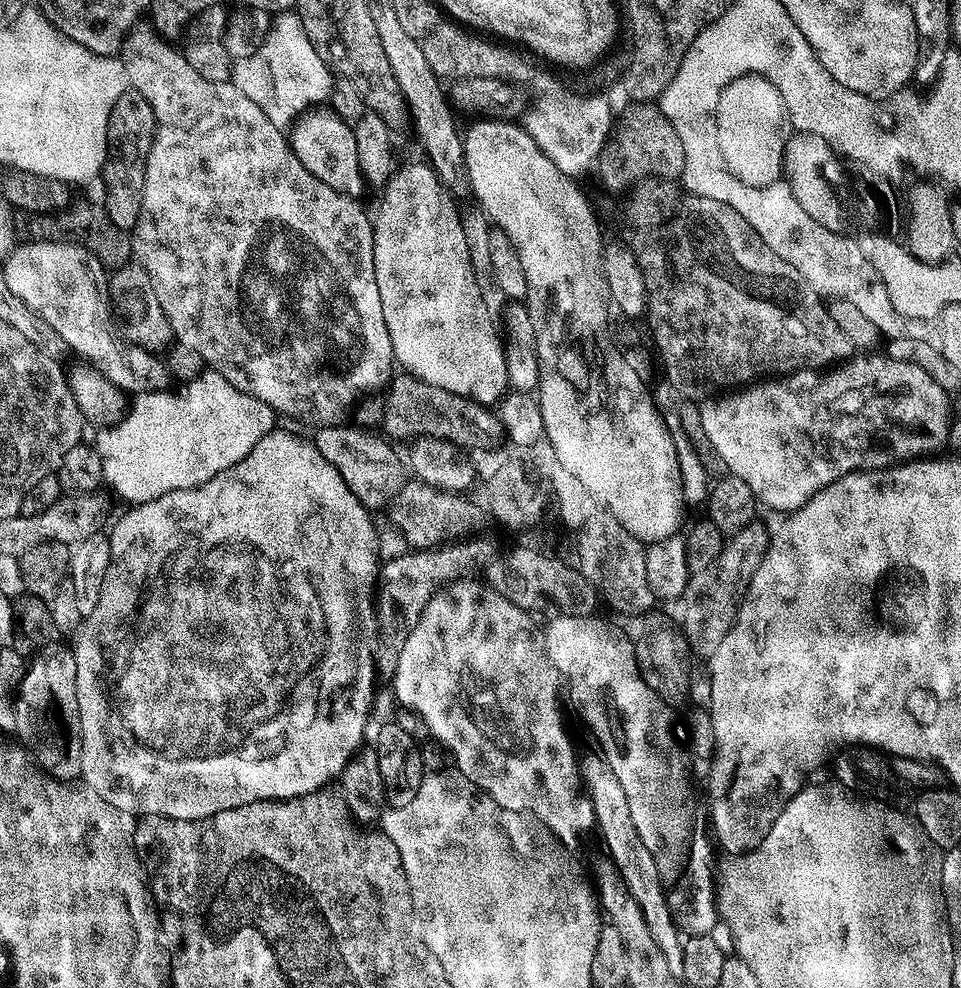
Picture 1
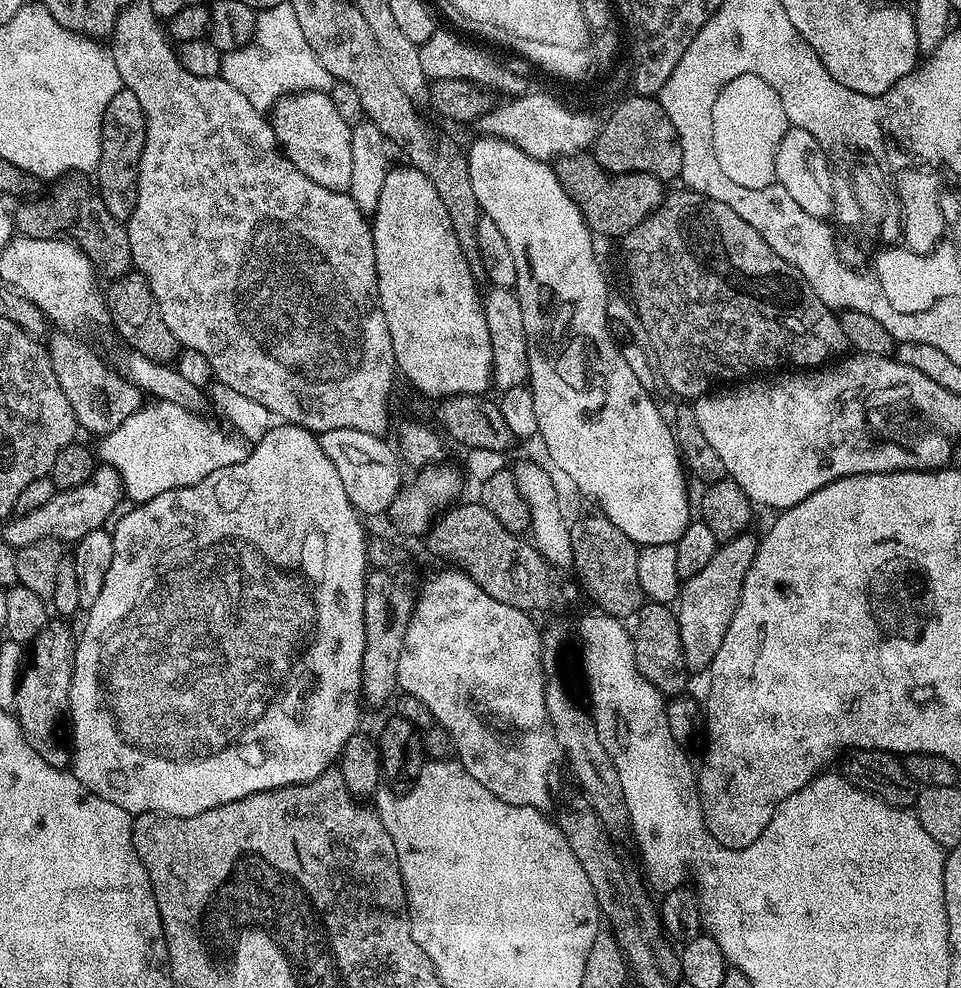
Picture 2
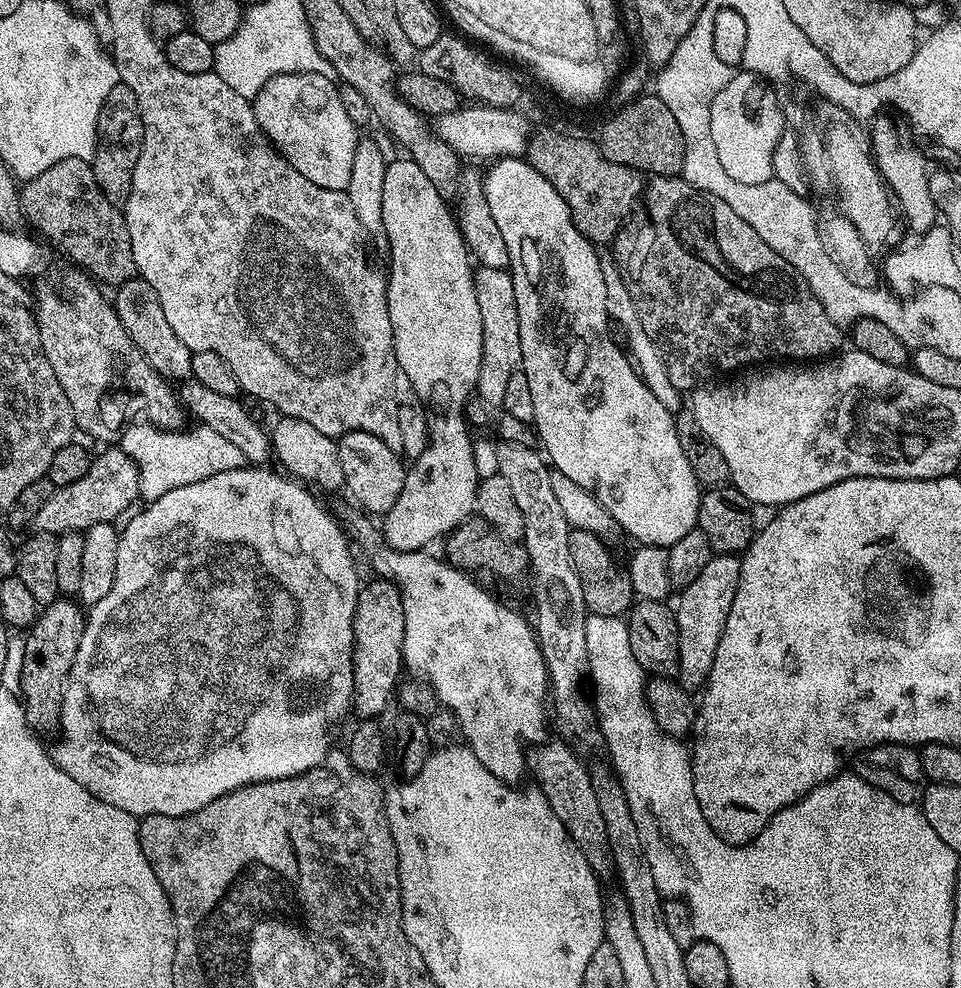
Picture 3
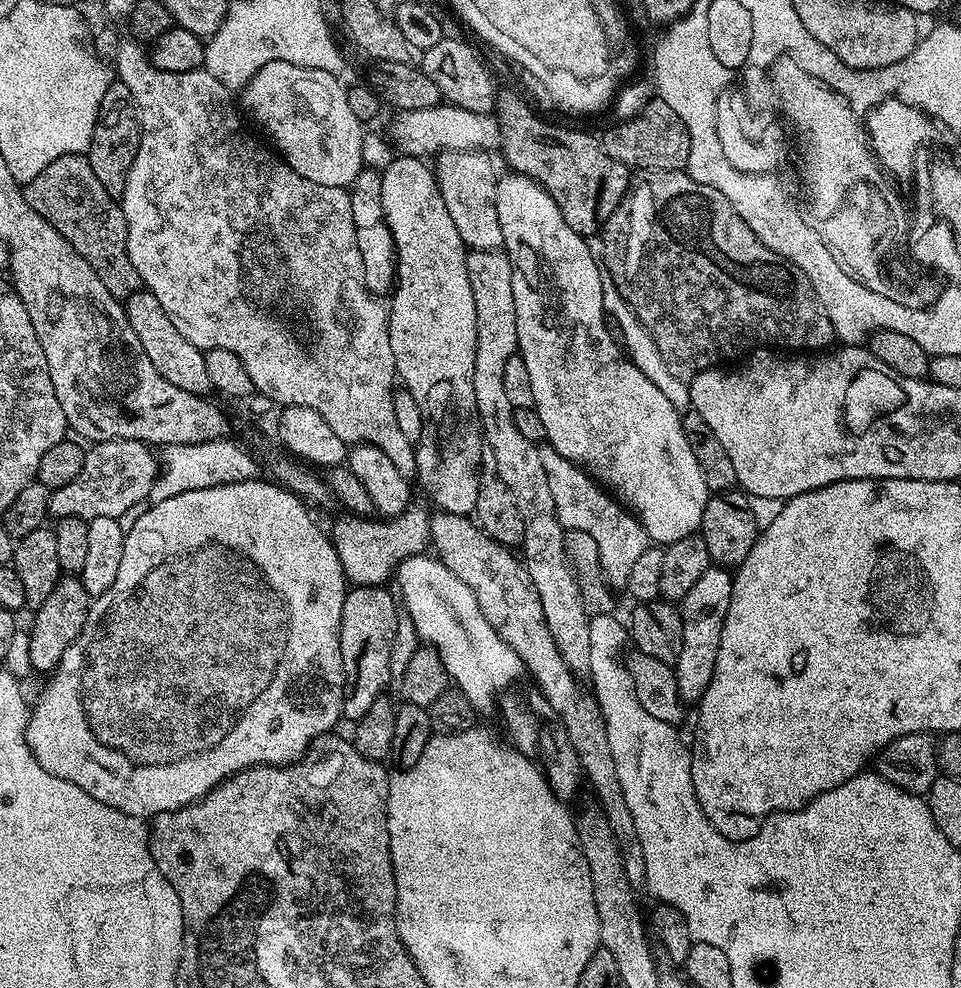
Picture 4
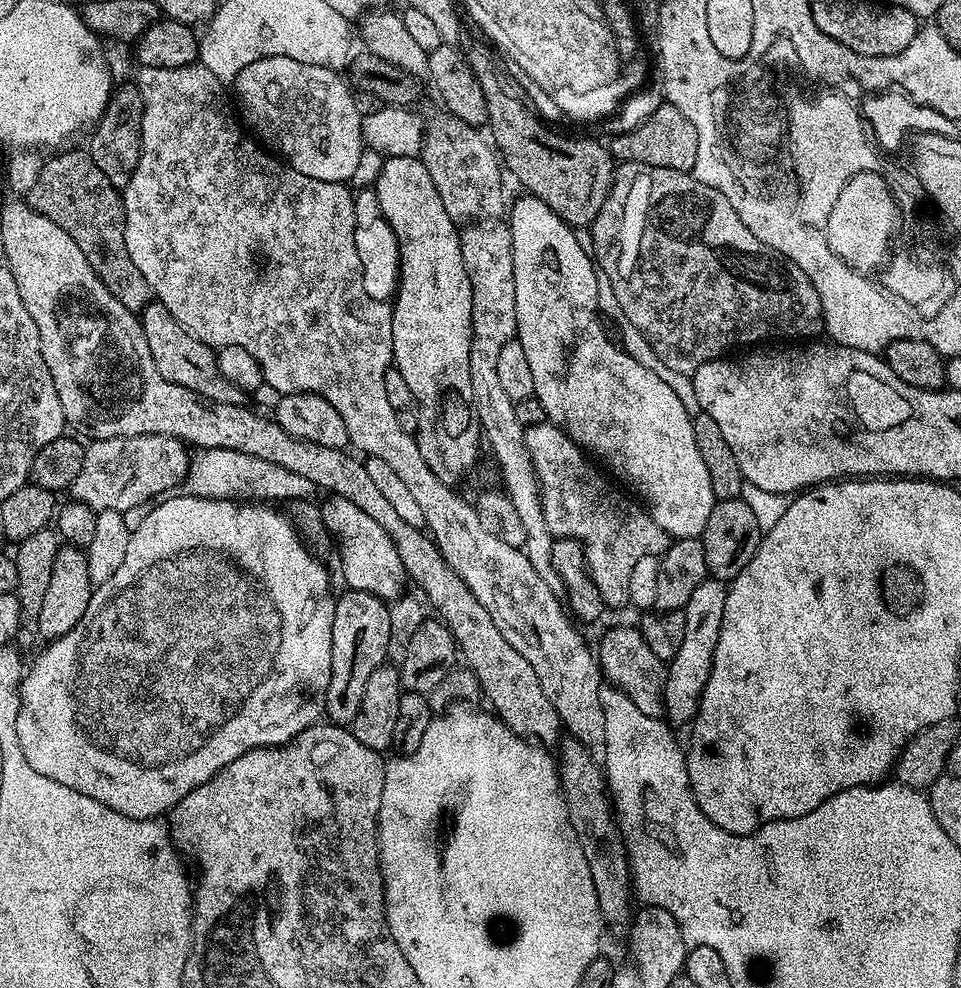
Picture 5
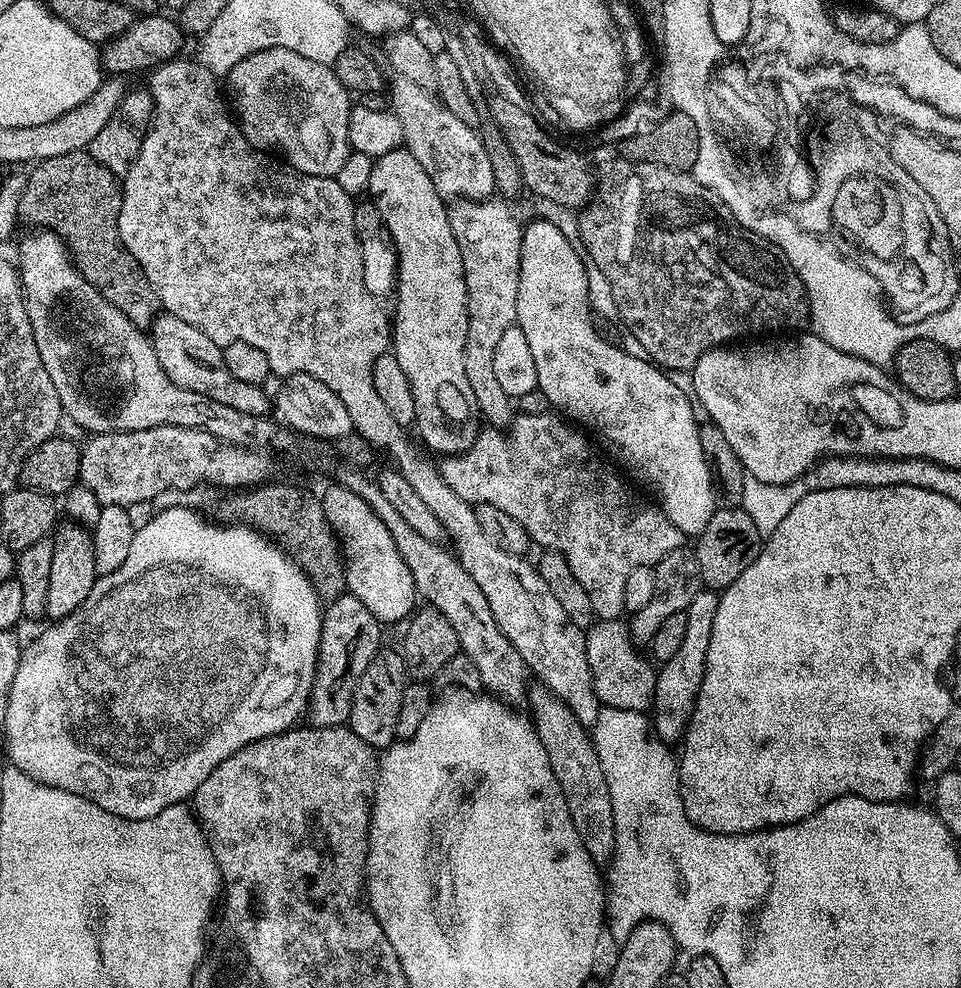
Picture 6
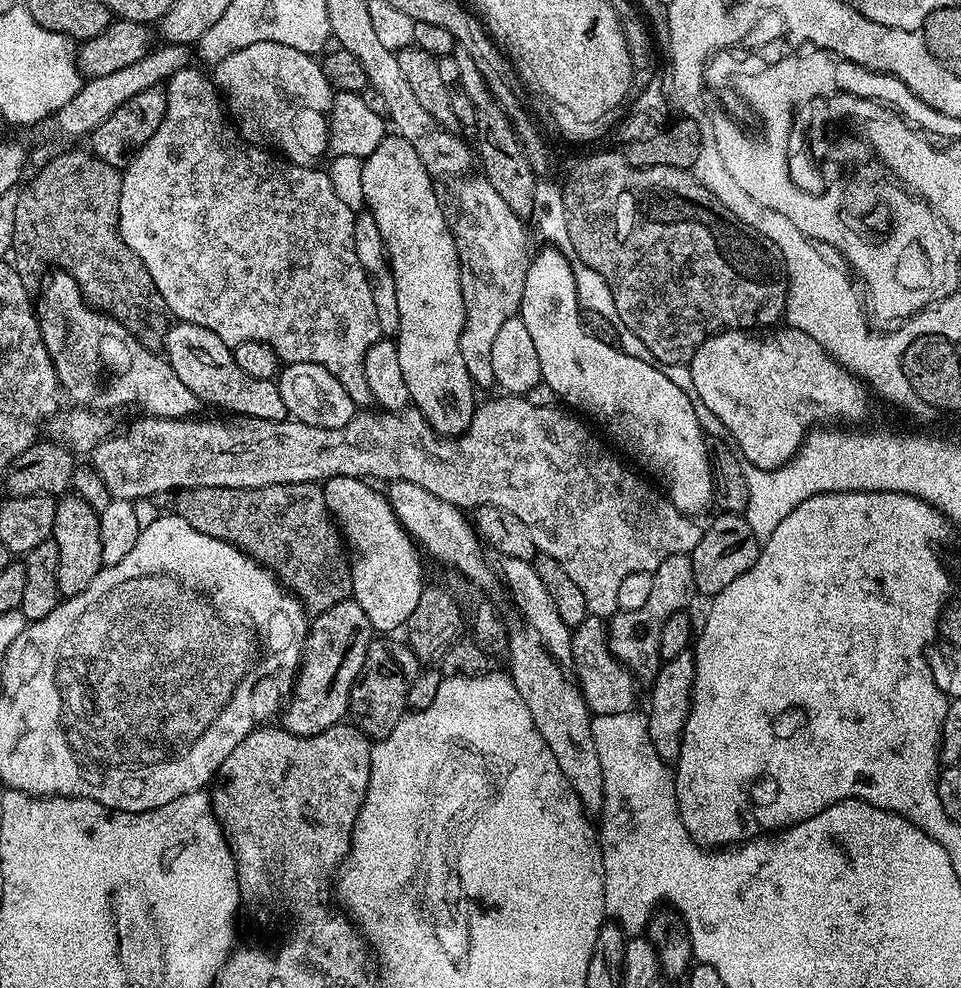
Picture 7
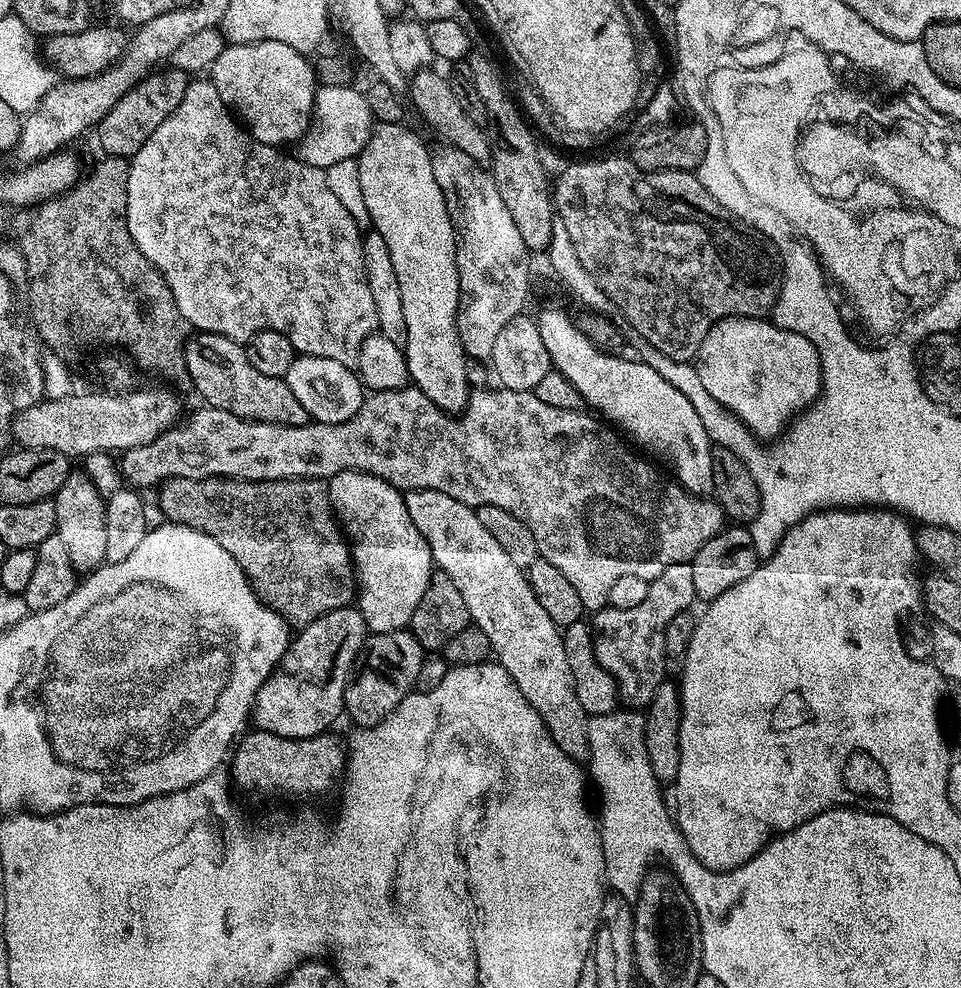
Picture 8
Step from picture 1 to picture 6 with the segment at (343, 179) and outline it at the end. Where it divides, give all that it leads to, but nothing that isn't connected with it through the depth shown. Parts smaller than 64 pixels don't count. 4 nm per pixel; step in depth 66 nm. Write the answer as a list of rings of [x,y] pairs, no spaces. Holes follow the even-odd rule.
[[[285,48],[258,50],[258,54],[242,58],[242,62],[238,62],[238,66],[228,72],[226,92],[230,97],[235,119],[248,143],[253,148],[275,154],[302,174],[335,178],[353,151],[348,142],[348,120],[352,116],[354,104],[353,101],[348,101],[350,93],[342,86],[329,65],[302,58],[302,54],[294,54],[294,50]]]

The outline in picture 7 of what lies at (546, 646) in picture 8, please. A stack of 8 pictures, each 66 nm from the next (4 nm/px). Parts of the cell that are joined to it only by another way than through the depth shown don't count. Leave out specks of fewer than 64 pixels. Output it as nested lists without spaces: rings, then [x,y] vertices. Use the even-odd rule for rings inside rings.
[[[394,480],[387,485],[387,488],[386,497],[389,506],[393,508],[398,522],[412,540],[421,549],[426,548],[430,555],[442,563],[457,568],[466,579],[476,583],[473,585],[484,586],[480,584],[488,580],[488,564],[484,561],[485,549],[469,517],[455,504],[430,494],[430,490],[422,490],[422,486],[414,486],[414,482]],[[523,630],[507,637],[506,657],[508,656],[507,675],[512,677],[518,694],[522,694],[522,702],[530,709],[530,718],[534,718],[534,726],[538,726],[538,734],[550,746],[554,758],[558,758],[558,766],[562,766],[562,774],[572,784],[584,811],[588,814],[599,813],[604,806],[604,783],[602,782],[602,762],[598,762],[598,746],[594,746],[592,733],[593,715],[586,702],[580,696],[580,689],[573,681],[564,677],[559,663],[553,660],[544,650],[535,632]]]

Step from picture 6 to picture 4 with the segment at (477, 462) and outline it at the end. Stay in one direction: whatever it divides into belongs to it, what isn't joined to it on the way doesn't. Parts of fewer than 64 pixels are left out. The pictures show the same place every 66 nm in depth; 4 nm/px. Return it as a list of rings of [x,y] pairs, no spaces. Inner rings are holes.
[[[550,446],[540,448],[540,457],[542,466],[546,466],[546,478],[550,482],[550,494],[554,498],[558,522],[565,530],[573,528],[590,534],[598,546],[598,558],[609,586],[614,590],[627,589],[634,561],[650,547],[646,530],[621,501],[609,495],[583,468],[562,458],[562,454]]]

